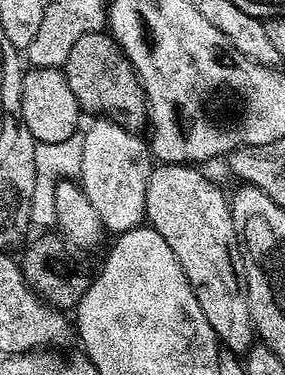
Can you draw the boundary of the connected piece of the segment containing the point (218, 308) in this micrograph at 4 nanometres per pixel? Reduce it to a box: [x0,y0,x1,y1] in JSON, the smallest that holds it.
[145,164,257,356]

